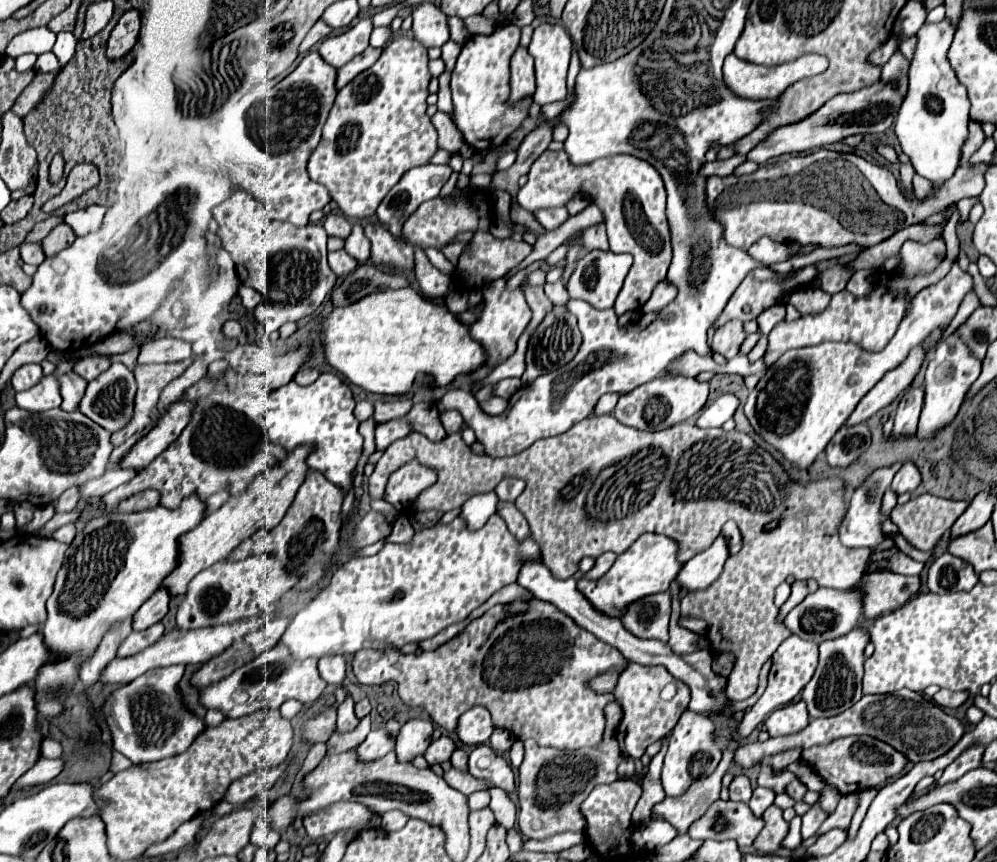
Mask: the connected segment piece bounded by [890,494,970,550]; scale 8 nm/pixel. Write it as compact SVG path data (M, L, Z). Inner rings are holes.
M922 494L914 500L908 500L904 506L896 506L892 510L892 522L900 528L900 534L918 550L934 550L938 540L952 528L956 518L968 508L970 502L948 502L944 498L936 498L932 494Z

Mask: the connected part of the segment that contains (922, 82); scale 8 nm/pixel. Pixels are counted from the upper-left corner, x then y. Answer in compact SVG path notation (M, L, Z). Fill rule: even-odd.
M948 20L924 24L916 36L918 46L910 63L908 91L896 116L896 136L902 144L902 152L912 160L914 170L940 186L952 178L960 164L962 146L968 138L970 102L966 88L958 82L947 59L954 26L950 26Z

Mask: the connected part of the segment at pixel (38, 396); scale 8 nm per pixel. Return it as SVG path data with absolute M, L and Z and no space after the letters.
M60 362L56 370L48 376L44 376L36 386L22 390L16 394L16 404L30 412L44 412L50 408L58 408L62 404L60 388L58 388L58 376L72 370L72 362Z

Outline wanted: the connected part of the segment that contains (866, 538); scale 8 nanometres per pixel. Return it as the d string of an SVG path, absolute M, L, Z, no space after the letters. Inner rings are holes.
M894 464L894 466L888 466L888 468L878 468L872 472L872 476L868 476L868 480L852 494L852 500L850 500L850 508L846 510L842 522L840 522L840 528L838 528L838 534L840 534L840 542L848 548L860 548L860 546L866 546L866 548L874 548L876 544L882 542L884 538L884 532L880 528L880 520L882 520L882 514L880 514L880 502L882 502L882 496L886 492L886 488L890 486L894 474L898 472L900 464Z

